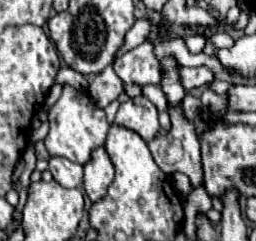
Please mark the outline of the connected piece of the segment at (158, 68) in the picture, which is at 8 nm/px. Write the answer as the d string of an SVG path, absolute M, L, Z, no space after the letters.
M143 42L137 48L125 52L115 60L115 72L125 84L159 84L163 78L163 66L153 54L155 44Z

